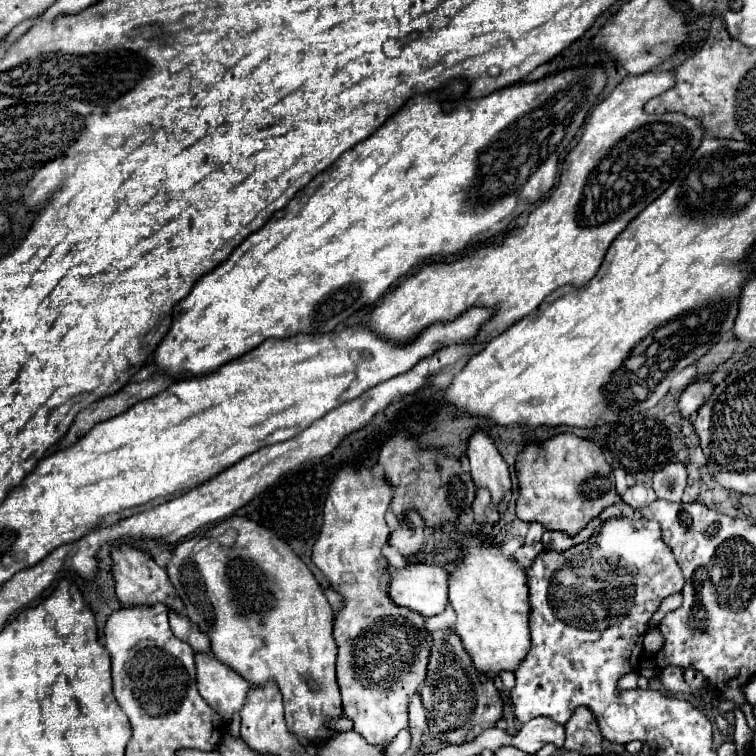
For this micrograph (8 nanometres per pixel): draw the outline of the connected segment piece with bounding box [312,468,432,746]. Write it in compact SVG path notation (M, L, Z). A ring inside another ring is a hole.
M344 468L332 480L324 504L324 524L312 548L312 562L344 602L334 626L342 708L354 722L354 730L374 746L390 744L400 730L408 728L408 704L424 686L432 648L426 618L394 604L382 584L384 574L388 576L388 560L382 548L390 538L384 520L390 502L392 486L382 476Z

